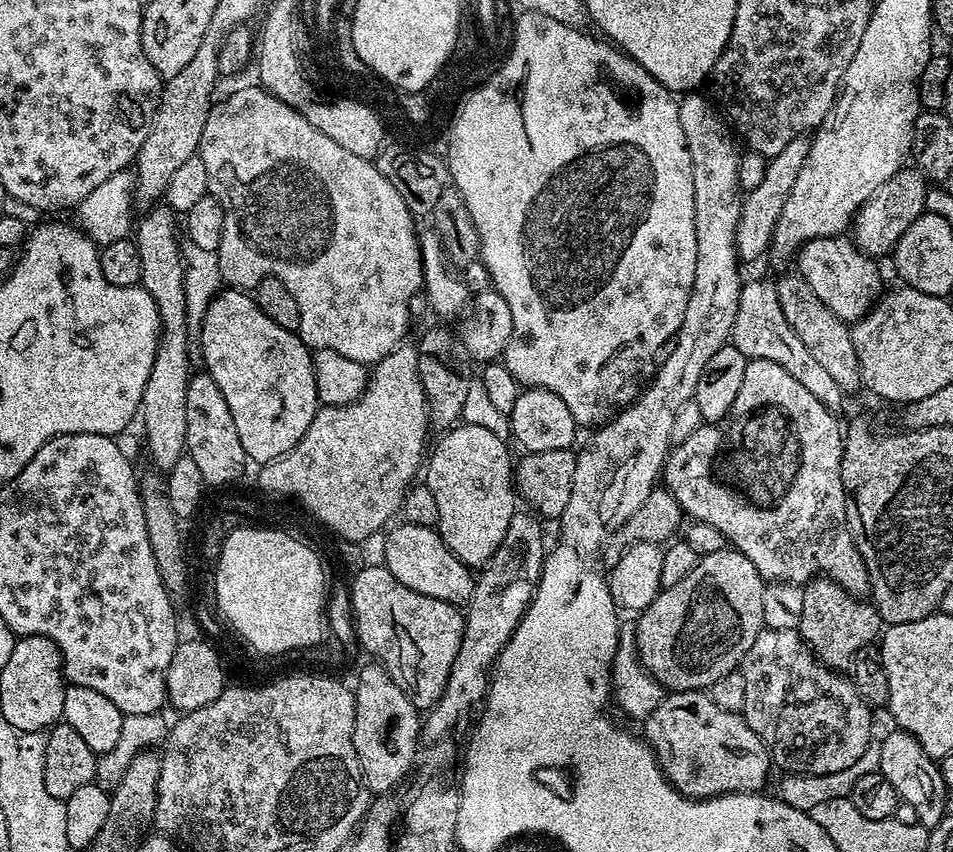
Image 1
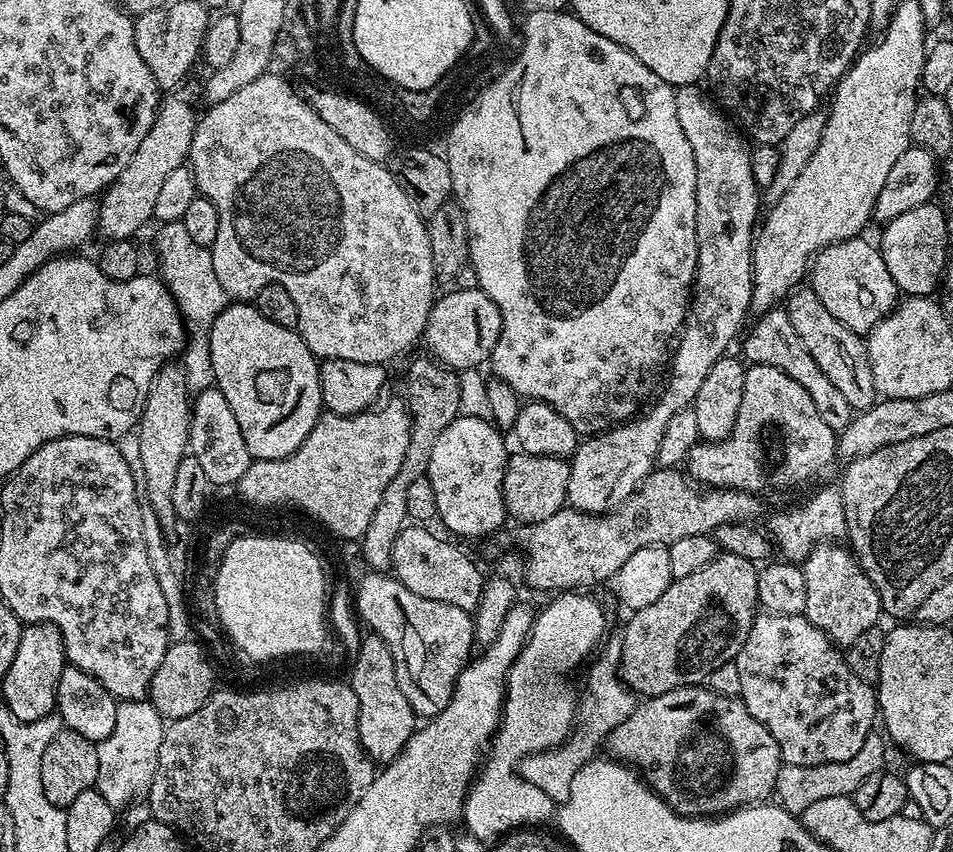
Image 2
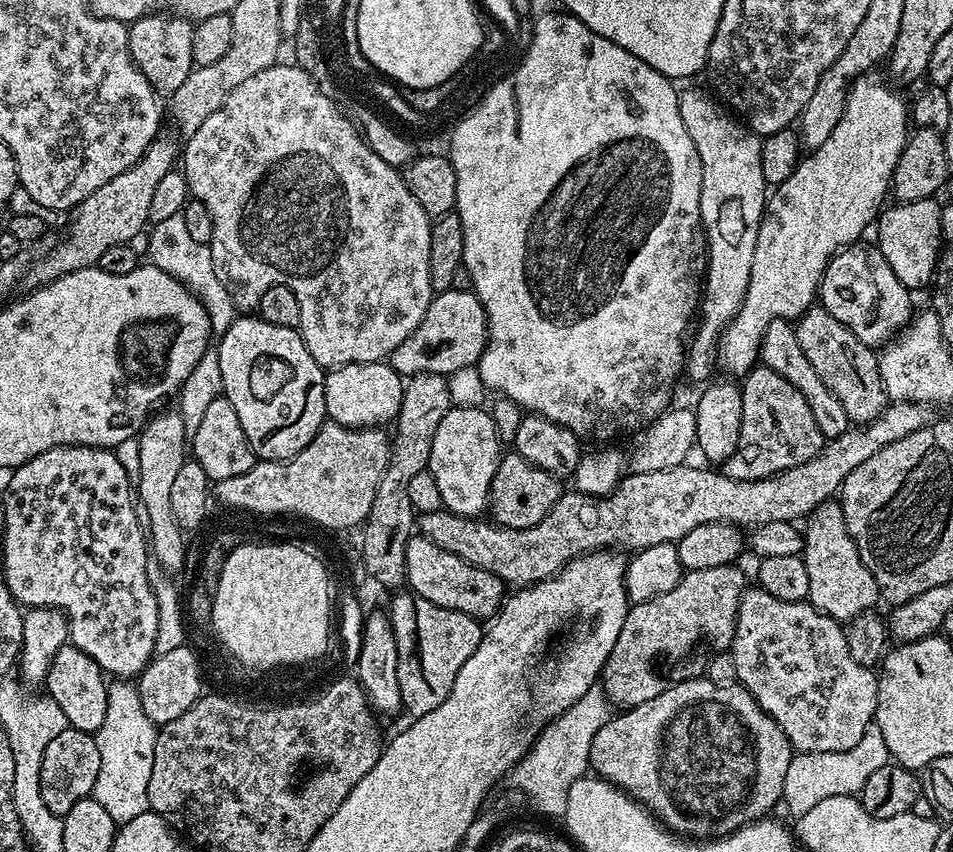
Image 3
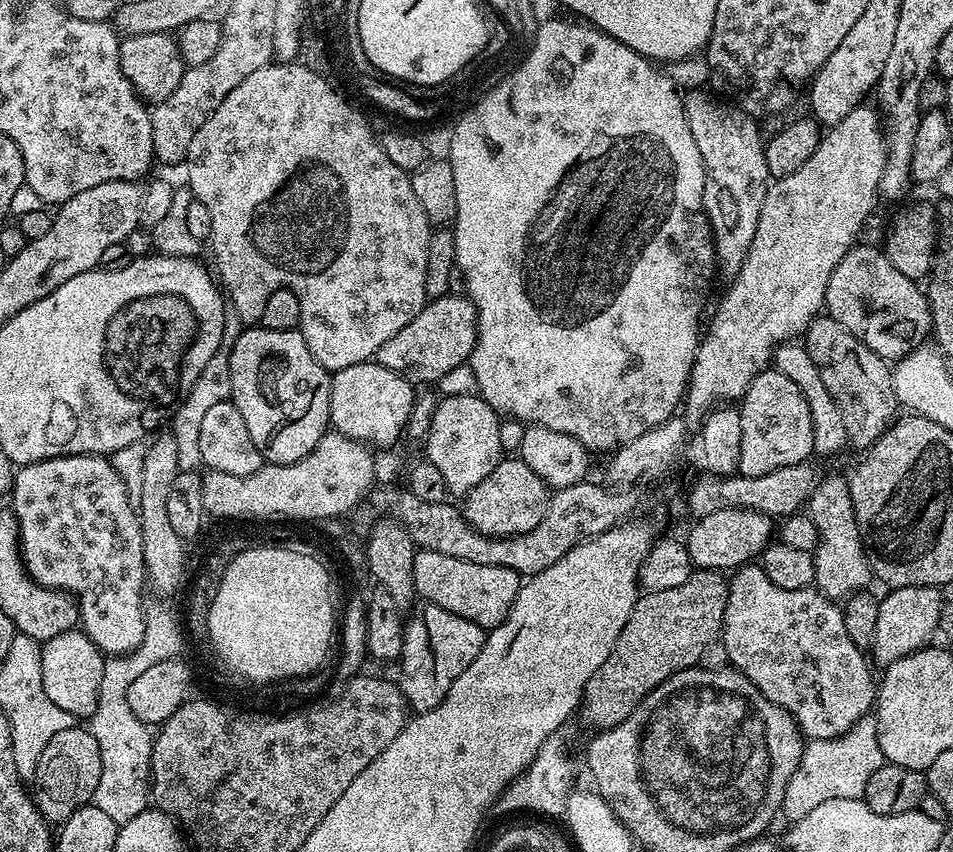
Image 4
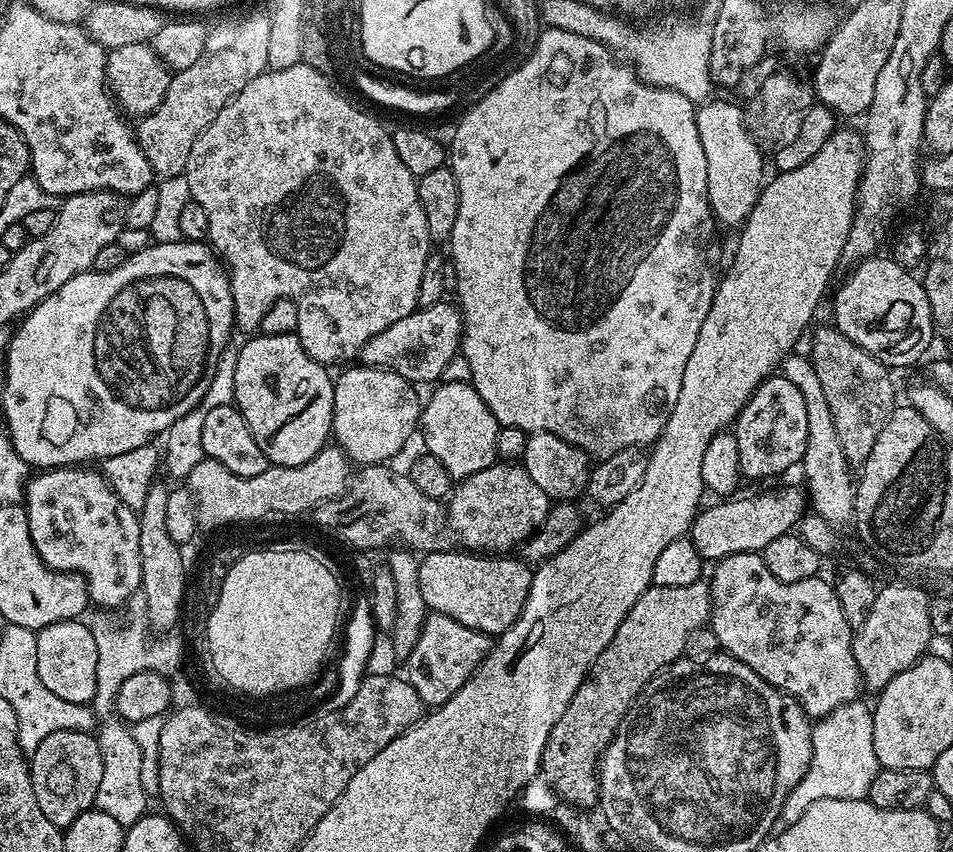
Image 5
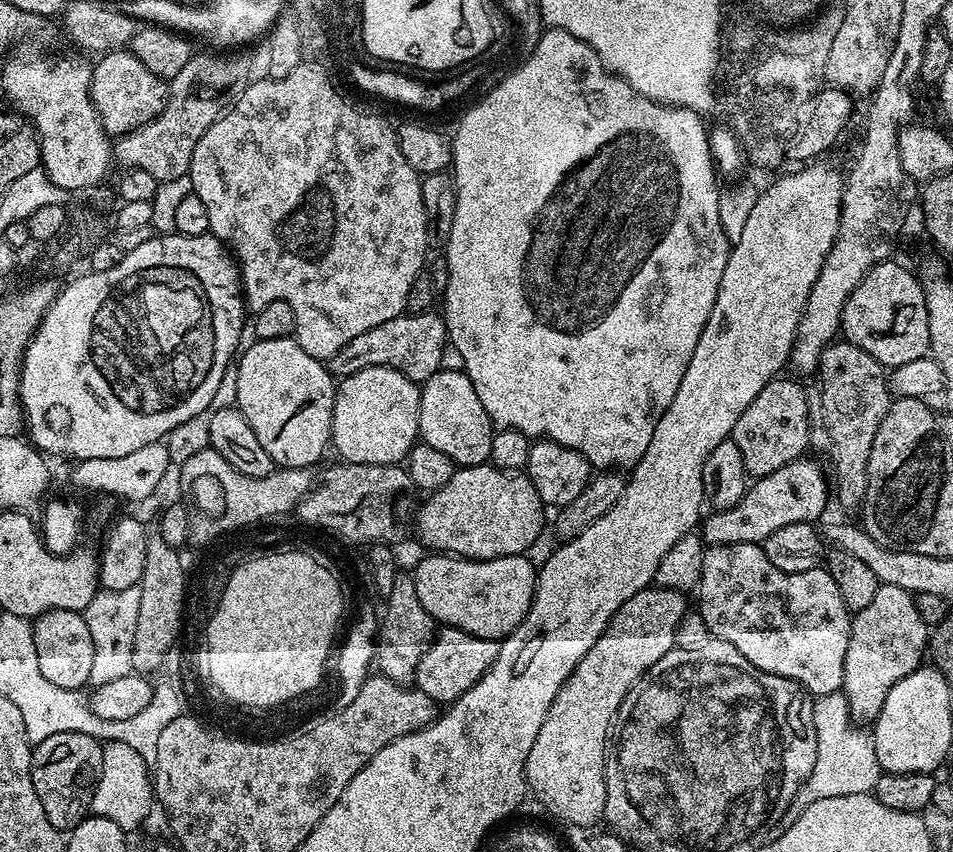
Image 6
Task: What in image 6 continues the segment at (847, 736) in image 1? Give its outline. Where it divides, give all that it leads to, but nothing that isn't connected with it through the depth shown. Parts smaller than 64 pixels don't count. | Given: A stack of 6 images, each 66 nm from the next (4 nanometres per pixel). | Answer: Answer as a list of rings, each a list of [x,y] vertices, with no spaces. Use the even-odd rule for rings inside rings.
[[[713,544],[704,553],[699,592],[698,611],[713,637],[730,642],[730,646],[734,646],[734,650],[738,650],[738,654],[753,666],[758,666],[758,670],[790,678],[813,697],[843,689],[844,659],[850,642],[852,616],[846,602],[842,602],[842,594],[838,594],[838,582],[834,582],[827,567],[787,572],[778,570],[778,566],[766,558],[761,545]]]

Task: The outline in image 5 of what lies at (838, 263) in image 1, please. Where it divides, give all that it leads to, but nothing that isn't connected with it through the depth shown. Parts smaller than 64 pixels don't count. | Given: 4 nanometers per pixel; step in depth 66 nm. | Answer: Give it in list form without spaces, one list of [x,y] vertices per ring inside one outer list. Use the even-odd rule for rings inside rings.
[[[884,255],[869,256],[849,271],[852,273],[841,282],[832,300],[832,312],[836,315],[834,326],[850,342],[862,346],[862,350],[881,360],[890,370],[896,370],[918,363],[927,354],[934,321],[921,277],[891,255]]]

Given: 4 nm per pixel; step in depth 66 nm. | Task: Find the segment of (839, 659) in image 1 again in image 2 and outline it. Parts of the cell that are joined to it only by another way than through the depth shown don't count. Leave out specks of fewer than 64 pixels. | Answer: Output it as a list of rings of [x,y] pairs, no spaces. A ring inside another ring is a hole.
[[[821,542],[802,561],[806,578],[806,610],[803,615],[822,630],[837,646],[855,642],[866,630],[877,627],[882,620],[878,590],[860,569],[860,561],[843,543]]]

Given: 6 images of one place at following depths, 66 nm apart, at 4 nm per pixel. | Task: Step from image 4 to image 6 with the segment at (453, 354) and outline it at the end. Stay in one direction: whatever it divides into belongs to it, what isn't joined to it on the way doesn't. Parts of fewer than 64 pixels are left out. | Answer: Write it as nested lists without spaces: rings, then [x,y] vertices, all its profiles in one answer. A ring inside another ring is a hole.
[[[429,310],[390,318],[390,322],[382,322],[382,326],[374,326],[374,330],[358,334],[358,338],[346,342],[346,346],[342,346],[342,350],[338,350],[338,354],[327,361],[328,371],[333,377],[343,378],[358,370],[382,366],[398,370],[398,374],[417,382],[429,380],[435,372],[440,371],[442,354],[449,347],[444,317],[437,313],[435,316],[434,313]]]

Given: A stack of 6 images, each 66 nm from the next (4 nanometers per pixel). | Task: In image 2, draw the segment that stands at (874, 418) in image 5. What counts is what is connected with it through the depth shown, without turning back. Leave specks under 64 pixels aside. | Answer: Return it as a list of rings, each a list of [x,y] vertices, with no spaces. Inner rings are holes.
[[[800,286],[787,297],[786,311],[794,330],[798,330],[798,338],[802,338],[802,346],[810,350],[814,362],[838,386],[838,391],[850,402],[853,410],[871,408],[878,399],[878,393],[874,386],[874,374],[870,370],[870,358],[868,357],[868,345],[862,339],[861,333],[851,332],[826,306],[822,306],[818,294],[810,286]]]

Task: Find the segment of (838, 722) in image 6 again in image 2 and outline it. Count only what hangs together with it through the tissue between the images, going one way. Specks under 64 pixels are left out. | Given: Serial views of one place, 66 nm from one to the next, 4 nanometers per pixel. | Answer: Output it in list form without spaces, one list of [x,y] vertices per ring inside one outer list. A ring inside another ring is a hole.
[[[873,732],[868,736],[862,749],[854,758],[842,763],[823,763],[822,766],[794,766],[793,764],[783,765],[779,772],[776,783],[776,798],[780,806],[788,813],[795,816],[802,816],[811,803],[819,799],[832,797],[851,797],[855,795],[858,786],[876,772],[884,767],[886,758],[885,739],[879,733]]]

